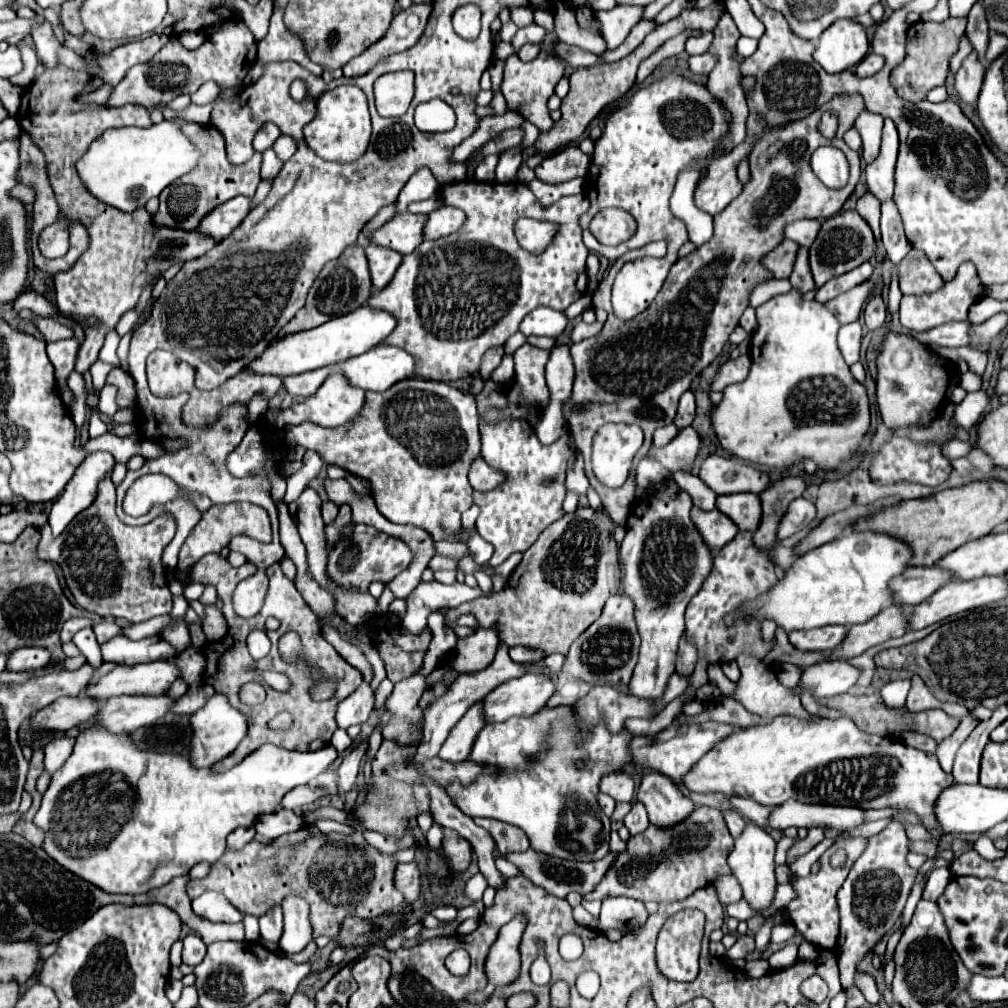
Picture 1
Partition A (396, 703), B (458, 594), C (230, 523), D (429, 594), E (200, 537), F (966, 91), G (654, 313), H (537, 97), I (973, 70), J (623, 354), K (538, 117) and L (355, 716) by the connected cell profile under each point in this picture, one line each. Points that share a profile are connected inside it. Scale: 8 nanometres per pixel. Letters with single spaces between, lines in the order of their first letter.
A
B D
C E
F I
G J
H K
L

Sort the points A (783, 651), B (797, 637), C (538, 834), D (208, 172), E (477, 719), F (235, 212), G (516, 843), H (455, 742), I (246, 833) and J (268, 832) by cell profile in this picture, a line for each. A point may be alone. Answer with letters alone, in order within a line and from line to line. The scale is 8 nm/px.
A
B
C
D
E H
F
G
I
J

